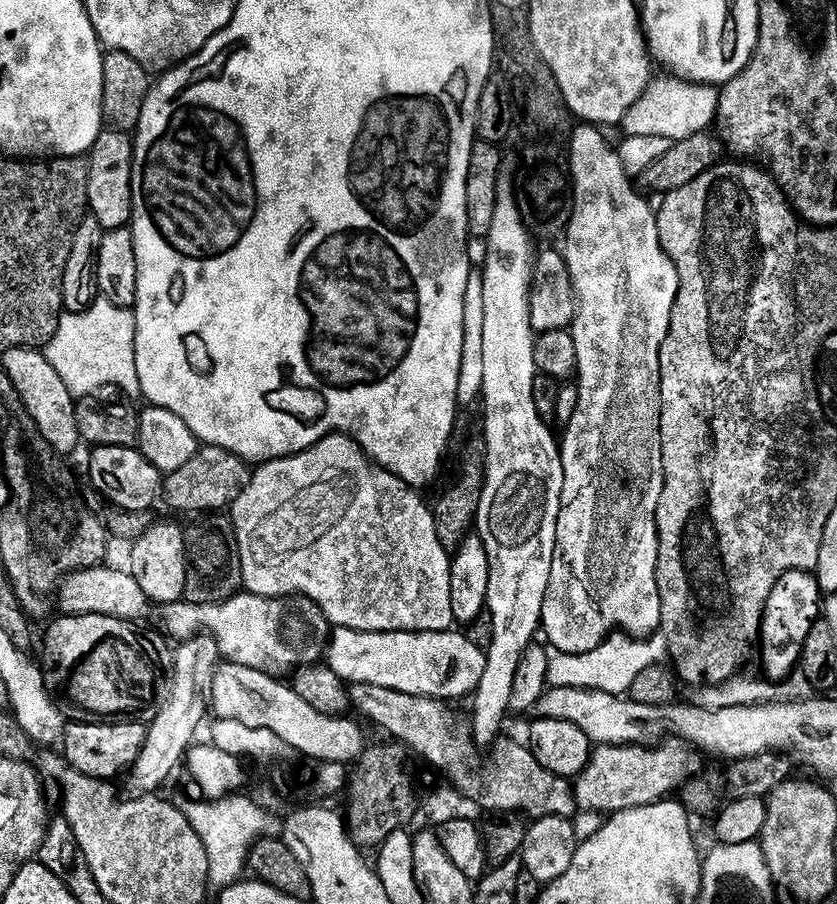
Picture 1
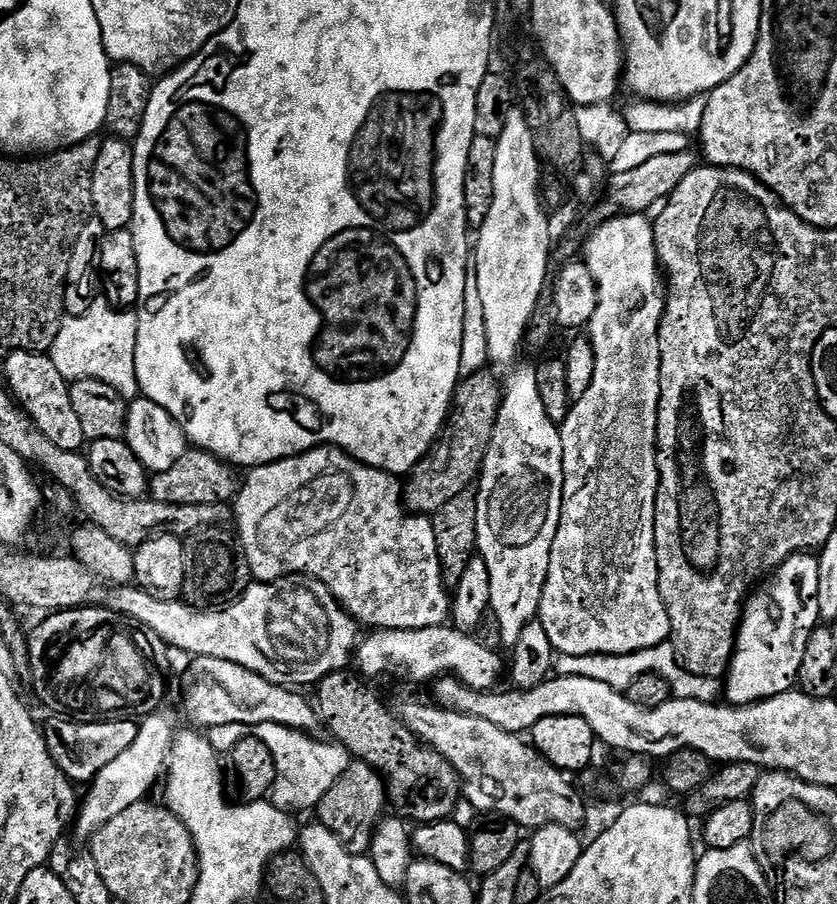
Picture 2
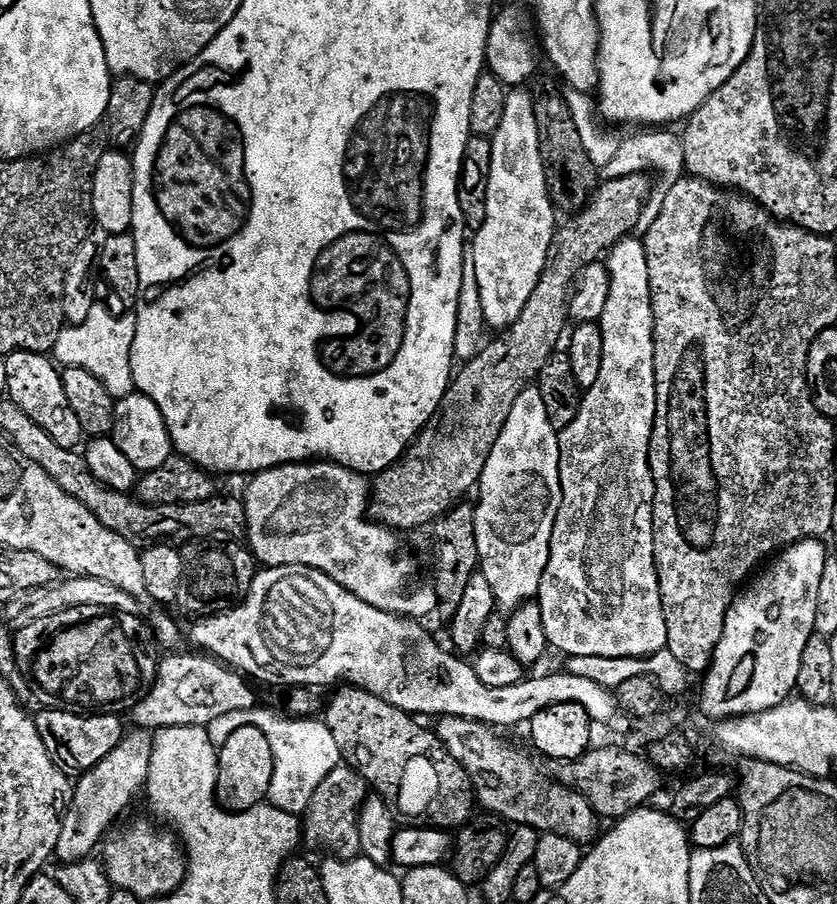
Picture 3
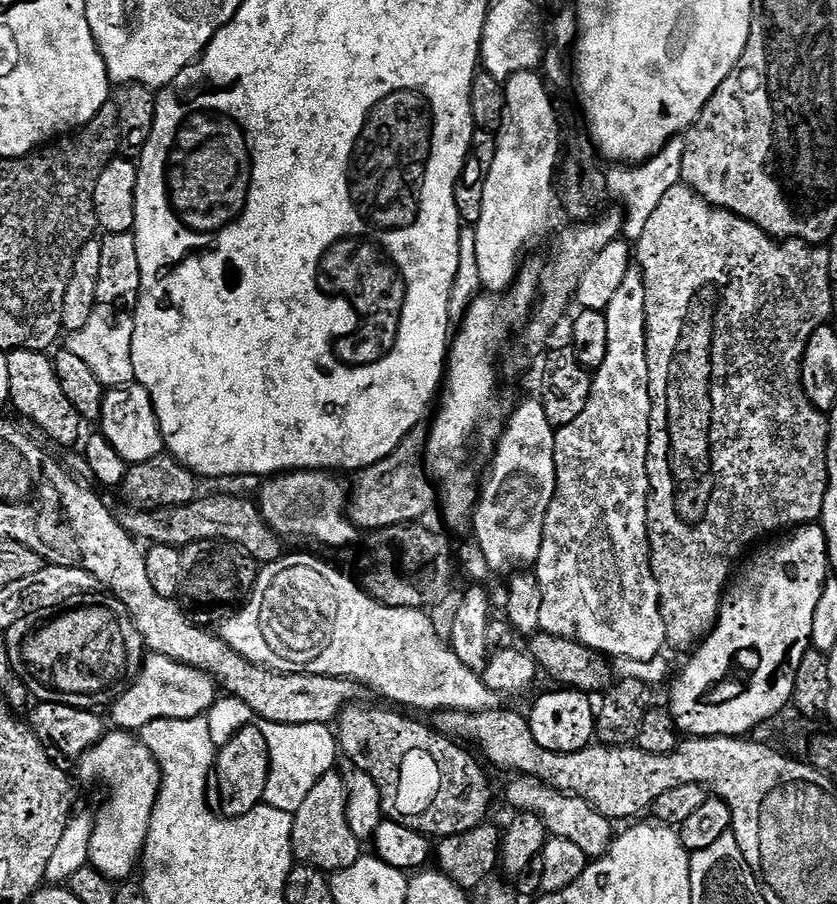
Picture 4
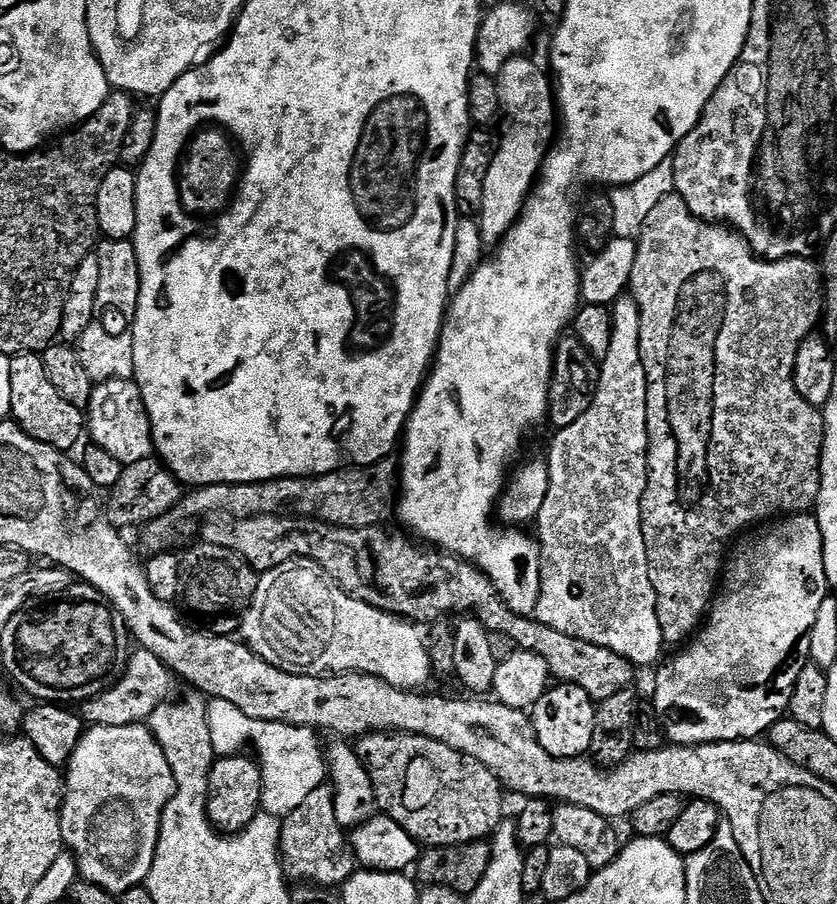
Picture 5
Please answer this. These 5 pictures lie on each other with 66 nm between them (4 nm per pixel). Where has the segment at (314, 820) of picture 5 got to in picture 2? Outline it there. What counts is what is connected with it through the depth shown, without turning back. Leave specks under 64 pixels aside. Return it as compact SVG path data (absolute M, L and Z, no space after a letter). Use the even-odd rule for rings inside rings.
M353 759L345 763L342 774L330 790L326 790L326 798L322 798L318 809L319 823L325 824L346 850L355 856L365 855L372 847L372 835L376 826L385 815L386 780L366 762Z

